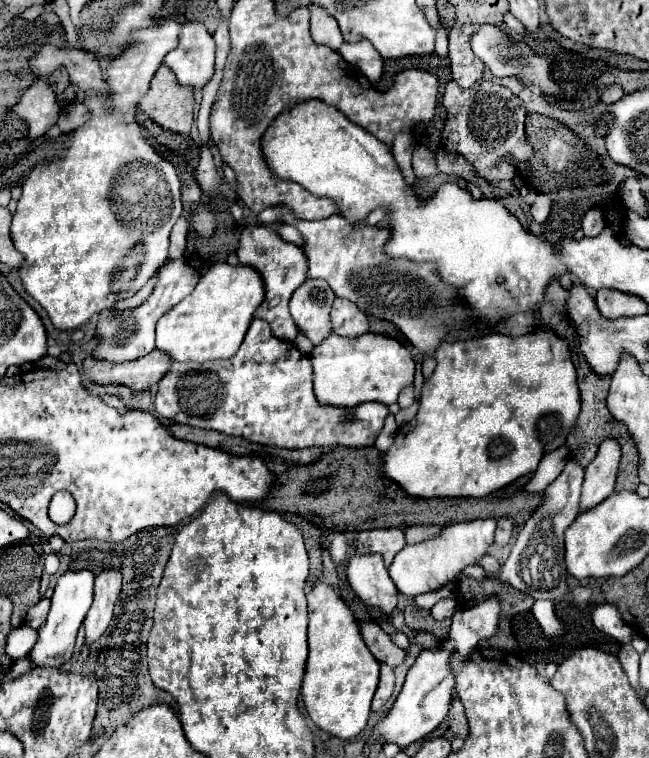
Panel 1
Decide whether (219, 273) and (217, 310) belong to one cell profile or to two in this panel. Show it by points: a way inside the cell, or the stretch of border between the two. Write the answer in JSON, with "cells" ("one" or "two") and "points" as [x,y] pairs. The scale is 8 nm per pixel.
{"cells":"one","points":[[217,291]]}

